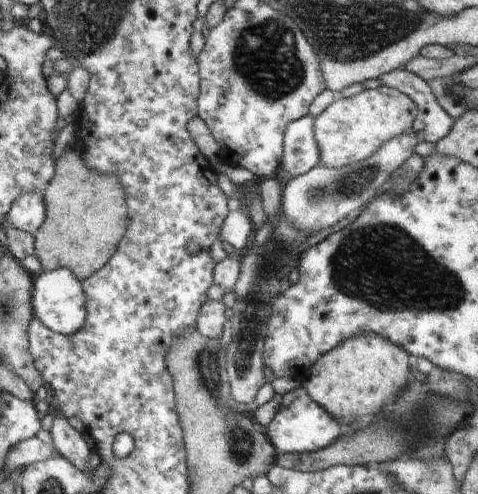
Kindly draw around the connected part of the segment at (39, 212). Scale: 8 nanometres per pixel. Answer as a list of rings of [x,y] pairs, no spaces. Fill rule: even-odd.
[[[36,191],[35,193],[22,193],[6,217],[10,226],[34,235],[45,222],[47,214],[44,196]]]

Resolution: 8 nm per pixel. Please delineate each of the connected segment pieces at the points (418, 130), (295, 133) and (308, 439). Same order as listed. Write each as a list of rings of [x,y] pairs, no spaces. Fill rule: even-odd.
[[[400,68],[380,75],[378,79],[382,85],[407,94],[417,106],[412,131],[420,142],[437,143],[450,132],[455,119],[438,104],[430,85],[423,78]]]
[[[306,116],[290,123],[283,136],[283,155],[280,176],[292,178],[307,173],[321,162],[321,154],[315,139],[315,117]]]
[[[298,387],[283,395],[282,403],[278,408],[274,418],[270,422],[270,426],[266,427],[266,435],[275,446],[278,453],[305,453],[317,450],[322,450],[330,446],[343,432],[342,424],[336,420],[332,415],[329,415],[325,408],[316,403],[314,399],[308,394],[304,387]]]

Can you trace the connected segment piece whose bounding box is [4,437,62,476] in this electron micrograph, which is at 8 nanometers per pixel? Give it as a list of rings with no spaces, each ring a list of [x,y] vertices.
[[[32,437],[30,440],[25,440],[14,445],[7,452],[4,469],[7,470],[8,476],[15,469],[27,464],[36,464],[36,462],[60,456],[62,454],[52,443],[45,443],[38,439],[38,437]]]

